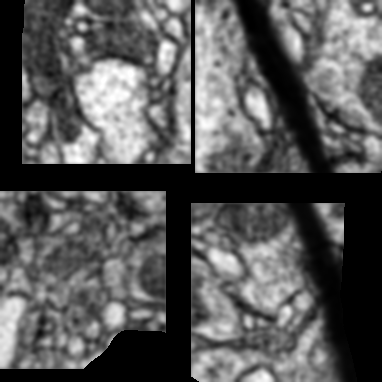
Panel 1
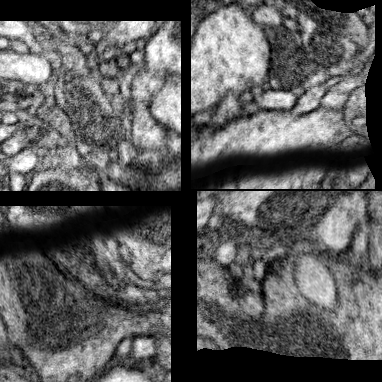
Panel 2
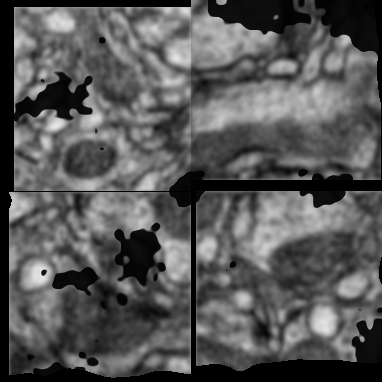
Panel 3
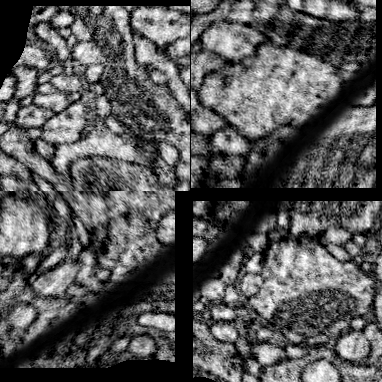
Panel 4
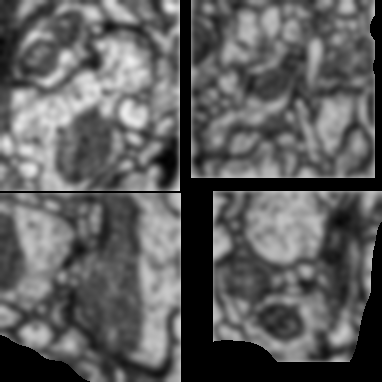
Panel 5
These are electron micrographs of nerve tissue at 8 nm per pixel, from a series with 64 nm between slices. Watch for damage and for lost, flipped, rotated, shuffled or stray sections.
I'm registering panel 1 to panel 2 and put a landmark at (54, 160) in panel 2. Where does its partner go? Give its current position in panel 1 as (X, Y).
(115, 281)

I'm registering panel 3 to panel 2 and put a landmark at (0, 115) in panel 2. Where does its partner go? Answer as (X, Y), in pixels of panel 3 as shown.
(32, 72)

